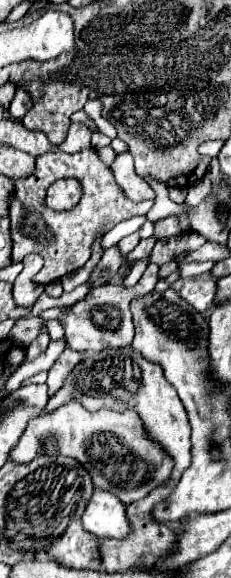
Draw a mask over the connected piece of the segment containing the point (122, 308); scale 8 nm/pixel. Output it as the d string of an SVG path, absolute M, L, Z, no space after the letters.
M150 263L142 279L134 287L122 287L122 285L100 285L98 289L92 289L82 301L72 305L62 317L60 323L64 325L64 341L74 351L104 351L104 349L116 349L116 347L128 347L134 337L134 325L132 325L132 313L130 313L130 301L136 295L150 293L158 283L158 265Z

